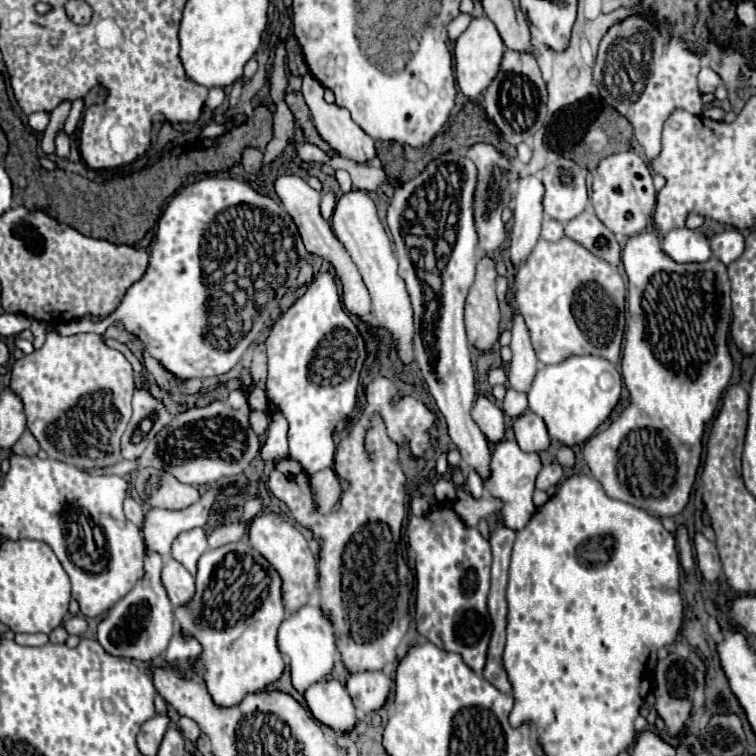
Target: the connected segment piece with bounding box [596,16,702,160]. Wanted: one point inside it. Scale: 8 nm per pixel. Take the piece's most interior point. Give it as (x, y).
(644, 76)

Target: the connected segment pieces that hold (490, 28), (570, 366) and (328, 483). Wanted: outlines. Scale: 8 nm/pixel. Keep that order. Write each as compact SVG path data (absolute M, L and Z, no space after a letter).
M472 18L470 26L466 28L466 32L462 32L462 36L456 40L454 46L454 62L456 62L456 82L462 90L462 94L466 94L468 98L476 98L480 96L486 86L492 82L494 74L498 72L498 62L502 58L502 50L506 50L496 26L486 18Z
M570 356L556 366L542 366L528 390L528 408L544 418L552 438L566 446L586 442L620 400L620 374L604 358Z
M326 468L326 470L320 470L320 472L312 474L310 486L314 490L316 508L322 514L328 514L334 508L334 504L340 500L340 484L338 484L338 478L336 478L334 470Z

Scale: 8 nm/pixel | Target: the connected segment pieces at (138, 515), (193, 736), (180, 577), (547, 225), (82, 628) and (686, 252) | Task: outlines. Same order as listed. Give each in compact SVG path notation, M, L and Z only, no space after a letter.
M128 496L126 502L124 502L124 514L126 514L126 518L128 518L130 522L134 522L138 528L144 526L144 510L142 510L142 506L140 506L132 496Z
M180 718L180 722L178 722L178 726L180 726L180 730L182 730L182 734L190 740L190 742L198 742L198 738L200 738L200 728L198 728L198 724L194 722L194 720L190 720L190 718Z
M174 558L164 560L162 584L166 586L168 598L170 598L174 608L180 608L180 606L186 606L186 604L192 602L194 592L196 592L194 576L180 562L176 562Z
M544 216L544 222L542 222L542 238L544 240L550 240L550 242L556 242L564 236L564 224L550 218L550 216Z
M70 616L70 618L64 622L64 628L66 628L68 634L78 634L78 636L82 636L82 634L86 632L88 624L86 624L86 618L84 618L84 616Z
M672 230L662 240L662 250L678 264L690 262L708 262L710 260L710 246L708 238L700 230Z

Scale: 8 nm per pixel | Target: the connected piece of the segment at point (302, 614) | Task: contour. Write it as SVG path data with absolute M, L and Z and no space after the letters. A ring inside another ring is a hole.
M306 604L294 614L290 614L280 630L278 630L278 648L282 654L290 660L290 670L292 670L292 684L298 692L304 692L306 686L322 680L332 672L334 666L334 656L336 656L336 636L334 636L334 626L330 618L322 612L320 606Z

